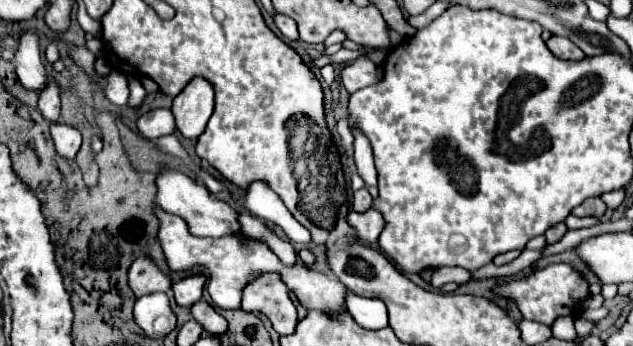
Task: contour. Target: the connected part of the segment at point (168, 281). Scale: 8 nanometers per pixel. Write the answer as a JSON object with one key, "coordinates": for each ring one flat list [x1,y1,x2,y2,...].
{"coordinates":[[138,257,128,273,130,287,136,297,154,293,154,291,168,291,172,287,172,277,166,275,152,259]]}

